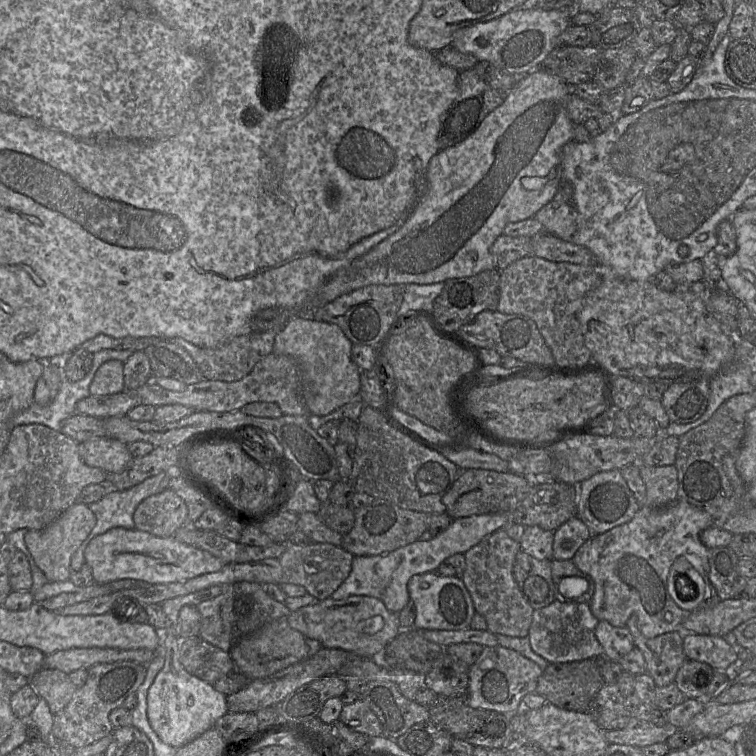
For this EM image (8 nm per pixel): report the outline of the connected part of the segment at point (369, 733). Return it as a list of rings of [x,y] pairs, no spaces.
[[[361,699],[351,704],[344,704],[339,720],[367,737],[382,736],[382,726],[377,716]]]

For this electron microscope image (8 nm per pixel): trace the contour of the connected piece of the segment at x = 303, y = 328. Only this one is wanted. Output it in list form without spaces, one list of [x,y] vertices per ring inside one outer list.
[[[297,316],[277,333],[273,352],[289,355],[298,362],[303,397],[310,414],[327,415],[359,396],[360,369],[351,359],[352,347],[353,343],[336,324]]]

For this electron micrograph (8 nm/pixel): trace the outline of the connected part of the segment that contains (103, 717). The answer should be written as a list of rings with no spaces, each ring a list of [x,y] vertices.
[[[117,661],[88,668],[84,685],[76,689],[61,711],[53,714],[52,736],[69,747],[79,748],[112,734],[114,728],[109,721],[109,713],[121,707],[127,696],[135,694],[145,679],[145,666],[133,661]]]

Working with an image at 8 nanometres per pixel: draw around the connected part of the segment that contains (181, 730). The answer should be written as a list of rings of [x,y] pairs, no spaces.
[[[171,626],[159,632],[161,632],[161,643],[155,652],[156,655],[162,655],[164,665],[147,692],[147,717],[151,727],[164,743],[180,748],[212,728],[219,718],[229,712],[227,697],[217,691],[213,684],[193,676],[184,669],[179,661],[180,639]]]

